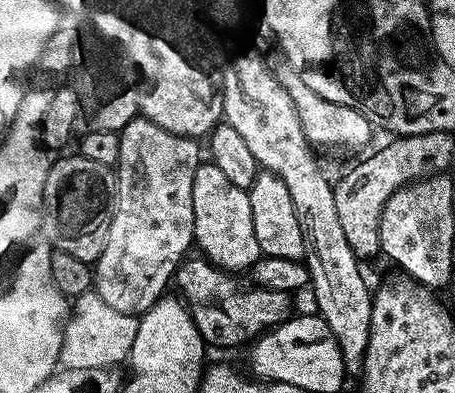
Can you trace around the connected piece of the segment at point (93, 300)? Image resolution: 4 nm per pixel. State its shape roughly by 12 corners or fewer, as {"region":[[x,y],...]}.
{"region":[[90,289],[72,300],[60,366],[116,368],[131,316]]}

